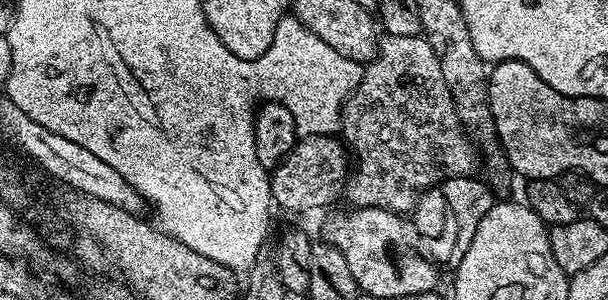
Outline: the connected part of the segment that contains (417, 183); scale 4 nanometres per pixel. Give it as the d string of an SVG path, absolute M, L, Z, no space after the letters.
M384 35L379 38L376 52L380 55L379 61L369 70L359 93L348 101L345 127L340 132L354 158L354 168L343 186L344 197L349 206L358 209L378 207L393 211L415 210L420 194L427 189L451 177L470 177L477 172L478 146L458 119L450 87L446 87L446 78L442 75L437 46L431 45L423 35Z

